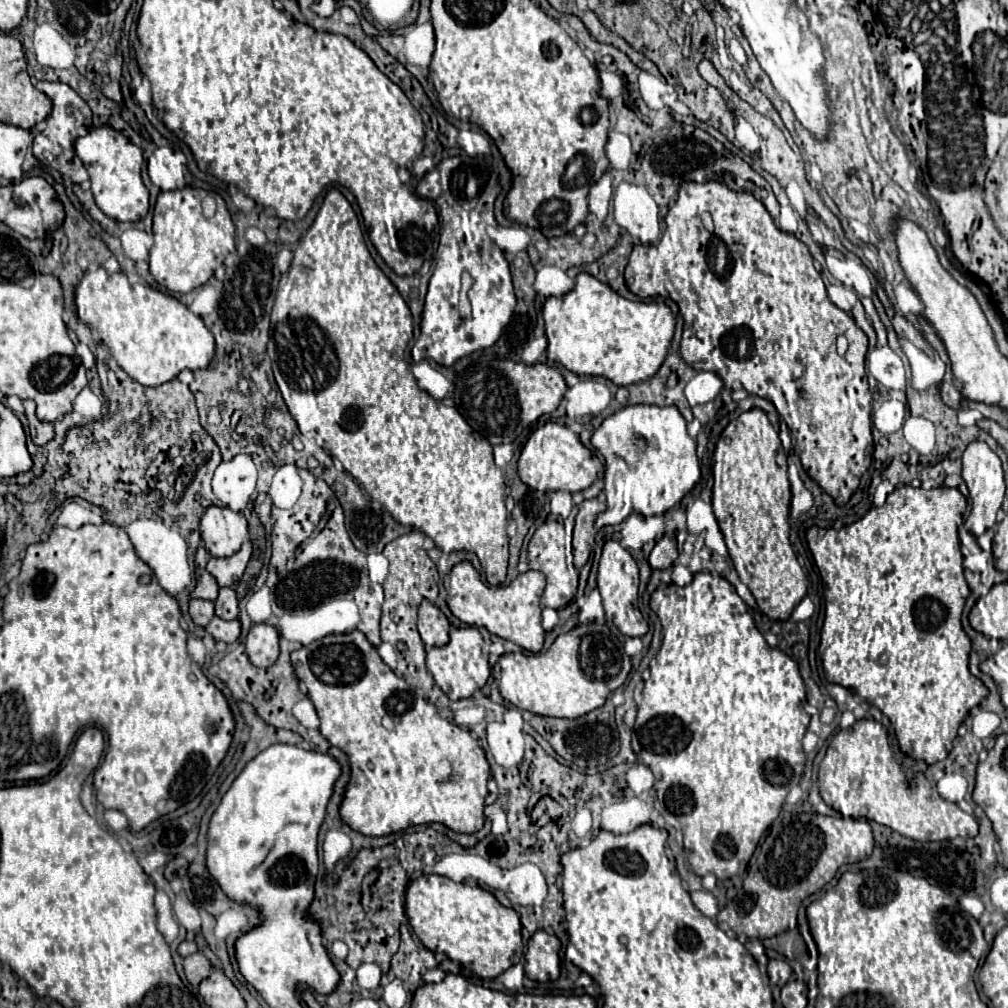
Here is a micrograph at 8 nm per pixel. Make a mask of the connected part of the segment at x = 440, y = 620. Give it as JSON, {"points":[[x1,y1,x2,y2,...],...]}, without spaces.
{"points":[[422,601,418,607,418,631,424,645,446,645,448,643,448,619,446,615,432,605,430,601]]}

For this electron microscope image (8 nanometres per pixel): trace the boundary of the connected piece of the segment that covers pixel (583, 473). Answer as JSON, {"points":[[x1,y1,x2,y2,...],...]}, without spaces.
{"points":[[546,423,544,427,536,429,526,441,522,455,518,459,520,481,536,491,578,493,582,489,588,489,600,473,602,473,600,459,592,451,588,451,580,443,578,435,574,435,566,425,556,423]]}

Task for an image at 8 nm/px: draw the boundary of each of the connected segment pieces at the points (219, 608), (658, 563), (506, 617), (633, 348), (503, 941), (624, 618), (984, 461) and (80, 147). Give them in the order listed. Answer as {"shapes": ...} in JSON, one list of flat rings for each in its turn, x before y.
{"shapes":[[[230,587,220,589,214,605,216,605,216,615,220,619,236,619,238,617,238,599,236,599,234,589,230,589]],[[662,535,656,541,656,545,654,545,652,553,650,553,650,565,652,565,652,569,668,569,668,567,674,565,677,557,676,539,670,537,670,535]],[[462,561,452,567,449,579,450,589,446,603,454,617,472,627,486,627,490,633,512,641,526,651,538,653,542,649,544,629,540,625,540,597,546,585,542,571,526,571,507,586,492,587,480,581,478,571,468,561]],[[578,273,576,287,562,297,548,297,542,307,548,337,548,363,564,365,576,375,600,375,614,385,632,385,650,379,662,365,675,330,675,316,663,302,631,301,614,293,590,273]],[[436,873,420,875,406,889,406,917,412,931,430,951,446,953,452,961,470,967,478,977,494,979,508,967,522,961,522,935,520,935,522,925,518,913,514,909,502,907,490,891,484,891,478,885,472,887,466,883,454,883,452,879]],[[606,541,602,549,602,559,598,565,598,589,606,615,612,615,612,621,622,635,642,637,648,633,648,623,642,619,638,609,638,565,618,541]],[[982,441,970,443,962,455,962,479,966,481,972,499,972,511,966,519,966,529,974,537,980,537,986,529,994,527,996,513,1001,509,1004,501,1004,475,1002,475,1002,463,998,455]],[[98,127,92,129,88,135,80,137,74,149,90,173,94,201,102,209,102,213,118,221,140,221,146,217,150,201,148,189,144,187,140,177,144,159,140,147,130,143,120,131,114,131,112,127]]]}

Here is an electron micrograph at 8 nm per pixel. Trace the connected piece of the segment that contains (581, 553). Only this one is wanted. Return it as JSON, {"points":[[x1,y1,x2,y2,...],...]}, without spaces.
{"points":[[604,497,588,499,579,506,572,538,574,567,580,569,590,559,592,547,595,543,594,522,596,521,596,515,606,511,606,509,607,505,604,502]]}

